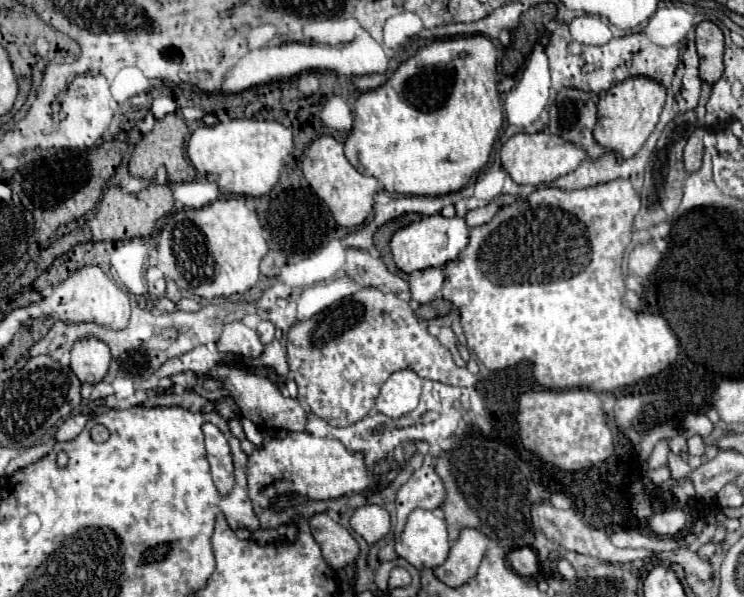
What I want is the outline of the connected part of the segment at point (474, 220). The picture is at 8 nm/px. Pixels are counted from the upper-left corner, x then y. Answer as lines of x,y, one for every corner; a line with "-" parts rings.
497,200
489,202
487,206
475,208
475,210
471,210
471,212
465,216
465,224
467,224
469,228
475,228
475,226
481,226
481,224
487,224
487,222
497,214
499,208
501,208
501,204
499,204

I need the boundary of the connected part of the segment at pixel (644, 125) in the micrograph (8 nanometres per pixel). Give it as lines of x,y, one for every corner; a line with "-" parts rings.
639,76
639,78
627,78
623,80
623,84
615,84
615,88
611,88
597,102
597,124
593,130
595,142
605,150
609,150
611,154
615,154
619,162
631,158
635,152
639,152
639,148
653,132
663,104
665,104
665,92
663,86
655,80

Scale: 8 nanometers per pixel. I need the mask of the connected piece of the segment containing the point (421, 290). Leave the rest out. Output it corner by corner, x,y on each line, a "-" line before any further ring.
427,268
427,270
413,272
407,282
411,300
415,300
417,304
429,304
439,294
443,280
445,276
441,268

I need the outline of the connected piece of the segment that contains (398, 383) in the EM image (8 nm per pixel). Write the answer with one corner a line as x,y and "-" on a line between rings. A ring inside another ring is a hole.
399,370
389,376
389,380
381,386
375,408
389,416
399,418
417,408
423,380
413,370

